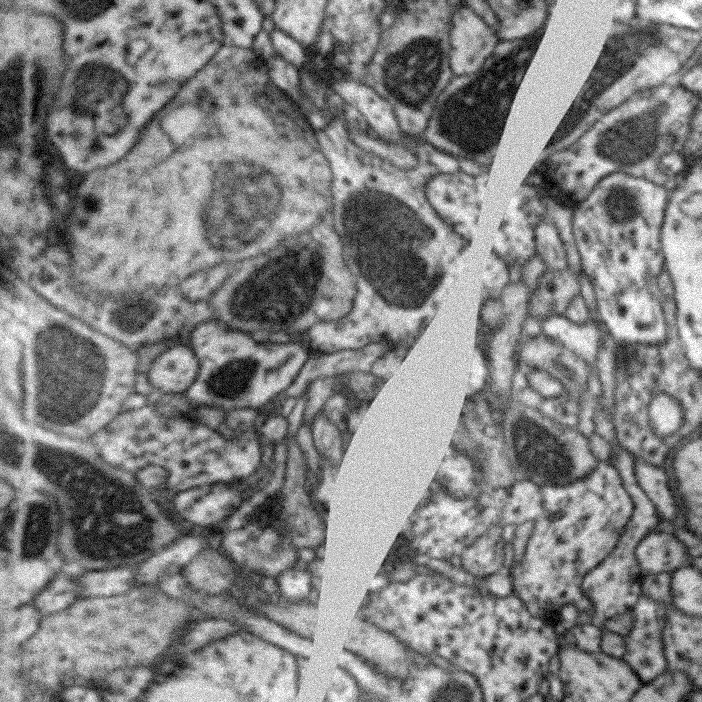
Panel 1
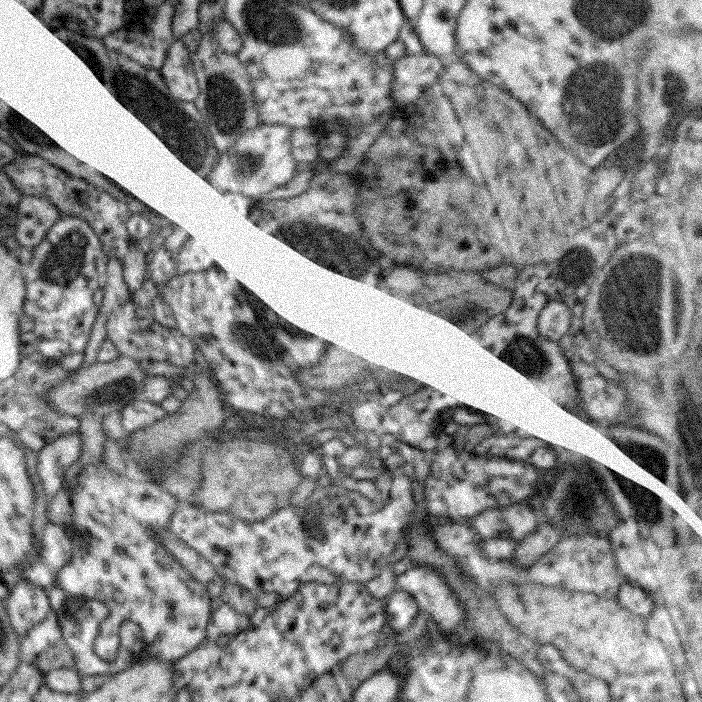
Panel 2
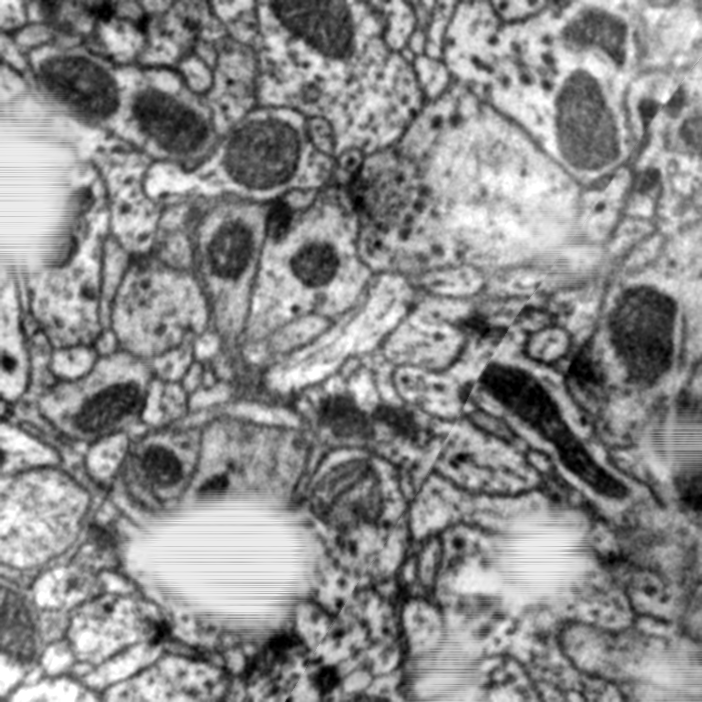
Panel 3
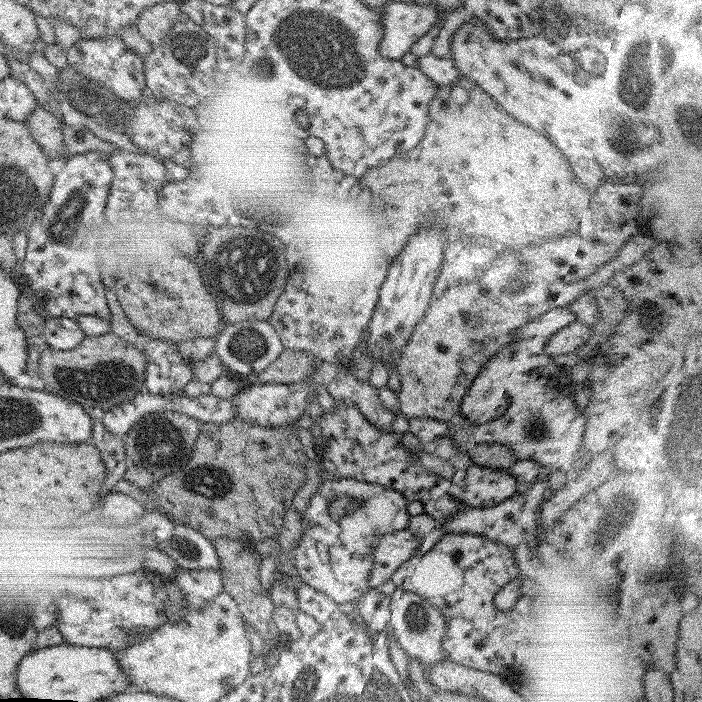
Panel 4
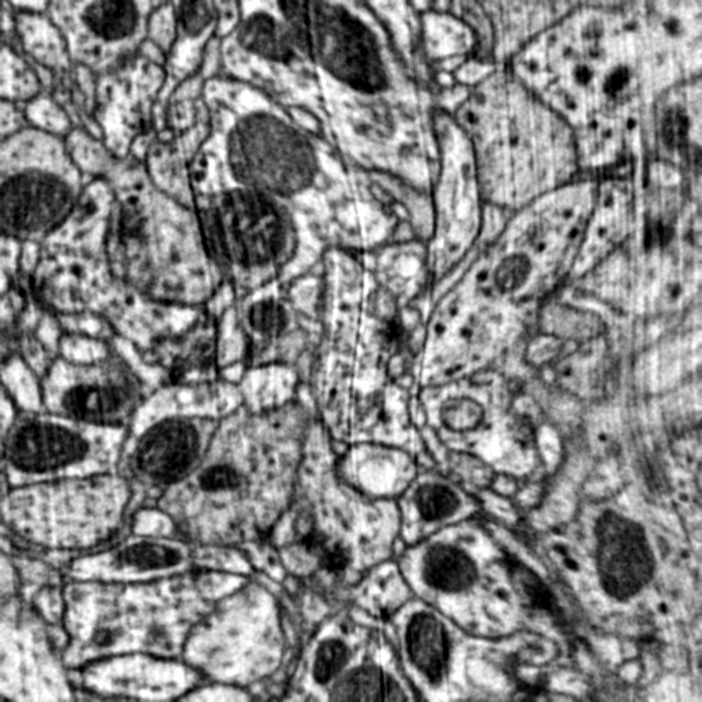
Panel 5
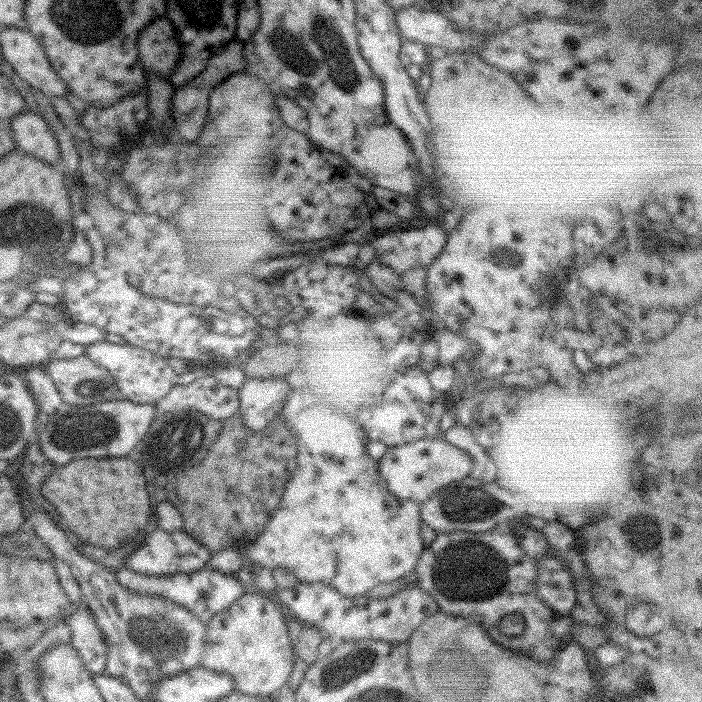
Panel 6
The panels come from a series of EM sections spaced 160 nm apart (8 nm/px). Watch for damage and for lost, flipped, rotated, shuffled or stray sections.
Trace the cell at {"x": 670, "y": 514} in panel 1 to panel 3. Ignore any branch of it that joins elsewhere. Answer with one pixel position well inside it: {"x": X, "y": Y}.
{"x": 105, "y": 456}

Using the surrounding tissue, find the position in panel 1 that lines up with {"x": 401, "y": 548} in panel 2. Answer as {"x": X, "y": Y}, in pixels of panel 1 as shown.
{"x": 295, "y": 538}

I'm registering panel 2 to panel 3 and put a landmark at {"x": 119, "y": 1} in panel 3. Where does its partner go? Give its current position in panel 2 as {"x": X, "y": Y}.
{"x": 129, "y": 4}

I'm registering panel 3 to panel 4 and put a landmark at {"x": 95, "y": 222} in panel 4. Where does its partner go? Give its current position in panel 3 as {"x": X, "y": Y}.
{"x": 95, "y": 227}

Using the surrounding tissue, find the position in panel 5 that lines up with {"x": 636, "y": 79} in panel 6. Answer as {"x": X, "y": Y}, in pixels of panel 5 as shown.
{"x": 662, "y": 88}

